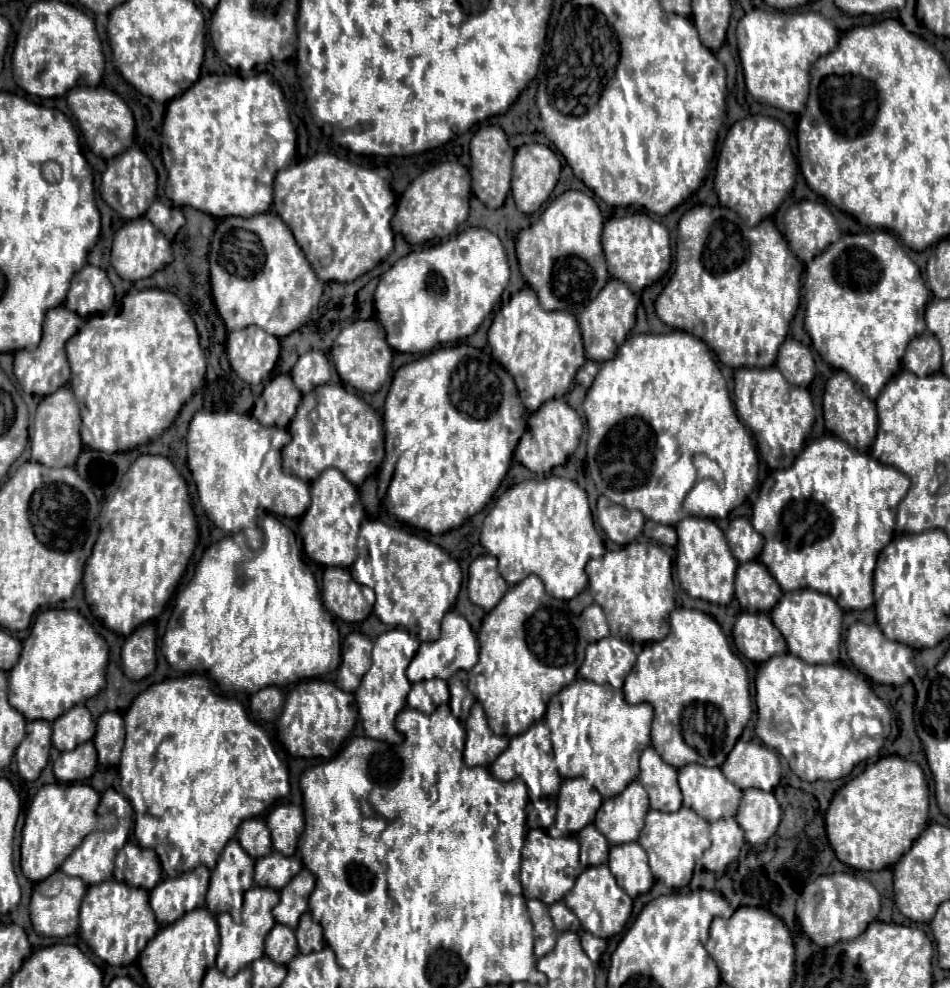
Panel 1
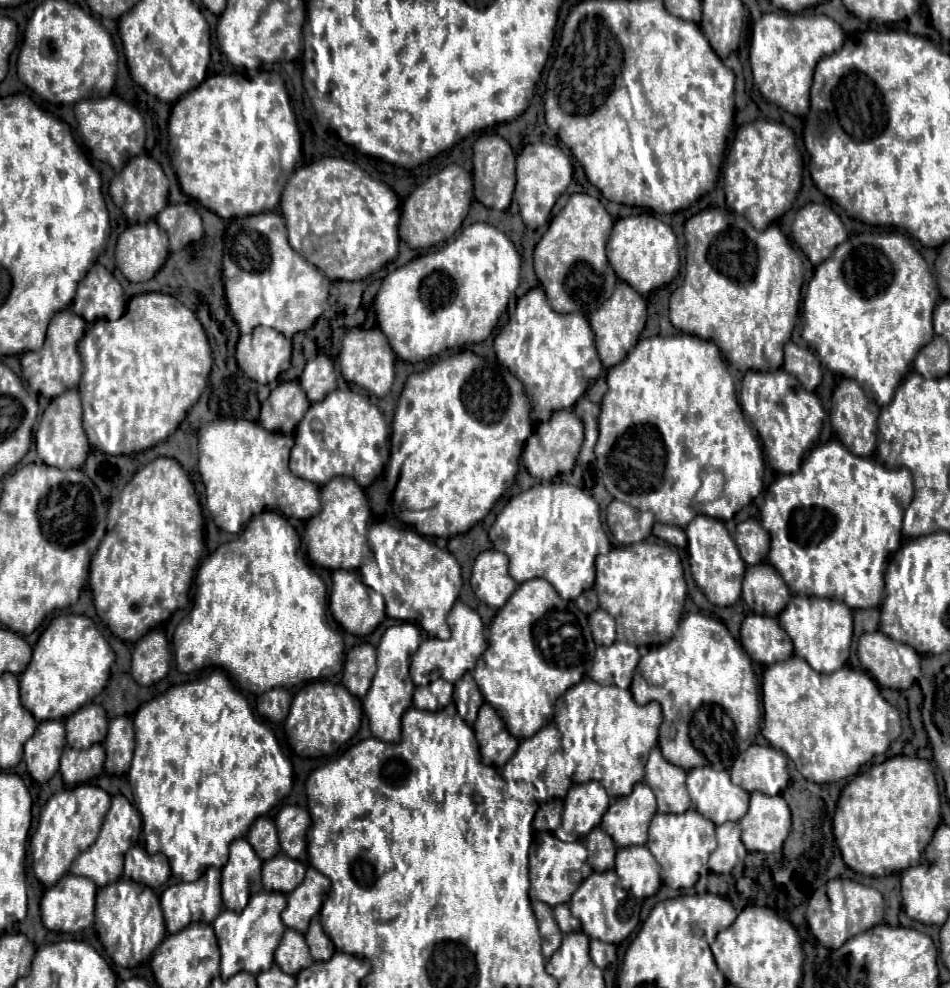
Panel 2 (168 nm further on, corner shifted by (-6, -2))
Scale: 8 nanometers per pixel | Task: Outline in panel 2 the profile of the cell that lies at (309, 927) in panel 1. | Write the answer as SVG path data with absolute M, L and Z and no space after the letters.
M318 916L312 918L312 924L310 924L308 932L304 934L304 938L306 938L306 944L310 946L310 954L314 960L328 960L334 954L334 944L324 934Z

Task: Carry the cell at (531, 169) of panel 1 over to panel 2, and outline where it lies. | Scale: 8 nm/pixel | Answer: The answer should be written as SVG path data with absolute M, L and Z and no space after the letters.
M536 142L528 144L516 159L516 188L513 200L520 206L520 216L528 228L538 228L548 222L552 206L558 196L568 188L572 180L572 162L570 158L552 144Z

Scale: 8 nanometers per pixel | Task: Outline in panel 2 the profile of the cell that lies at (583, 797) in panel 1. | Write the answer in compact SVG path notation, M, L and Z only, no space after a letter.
M596 780L574 784L564 799L562 828L584 838L602 820L602 814L609 808L611 799L604 786Z

